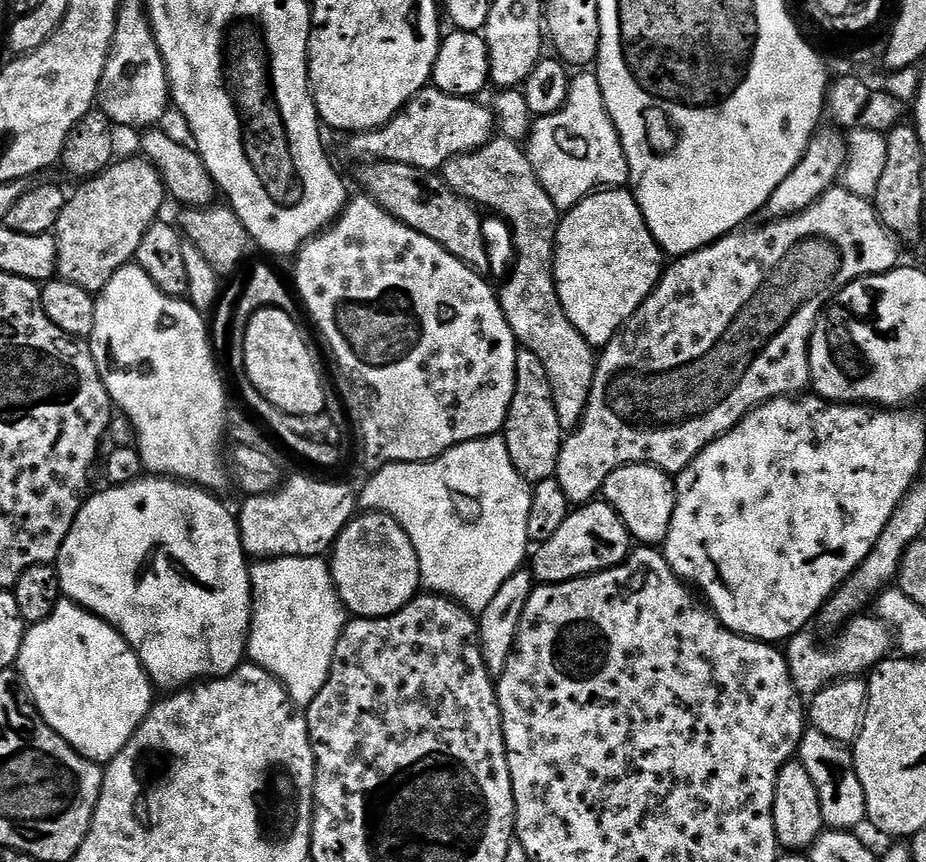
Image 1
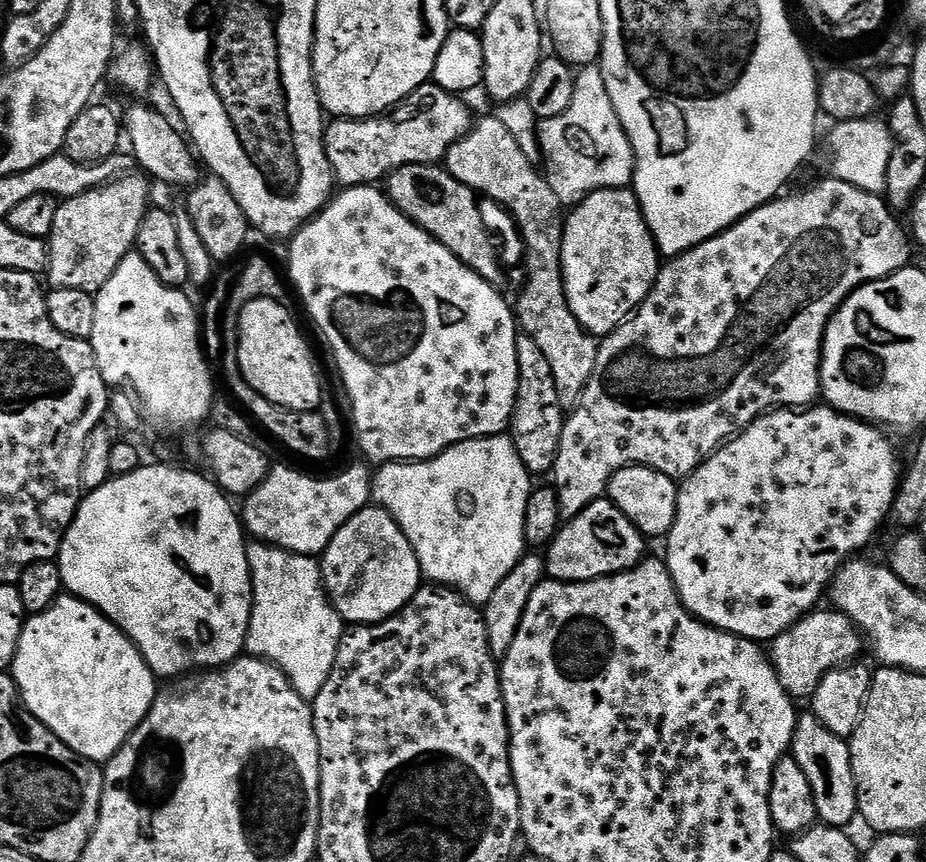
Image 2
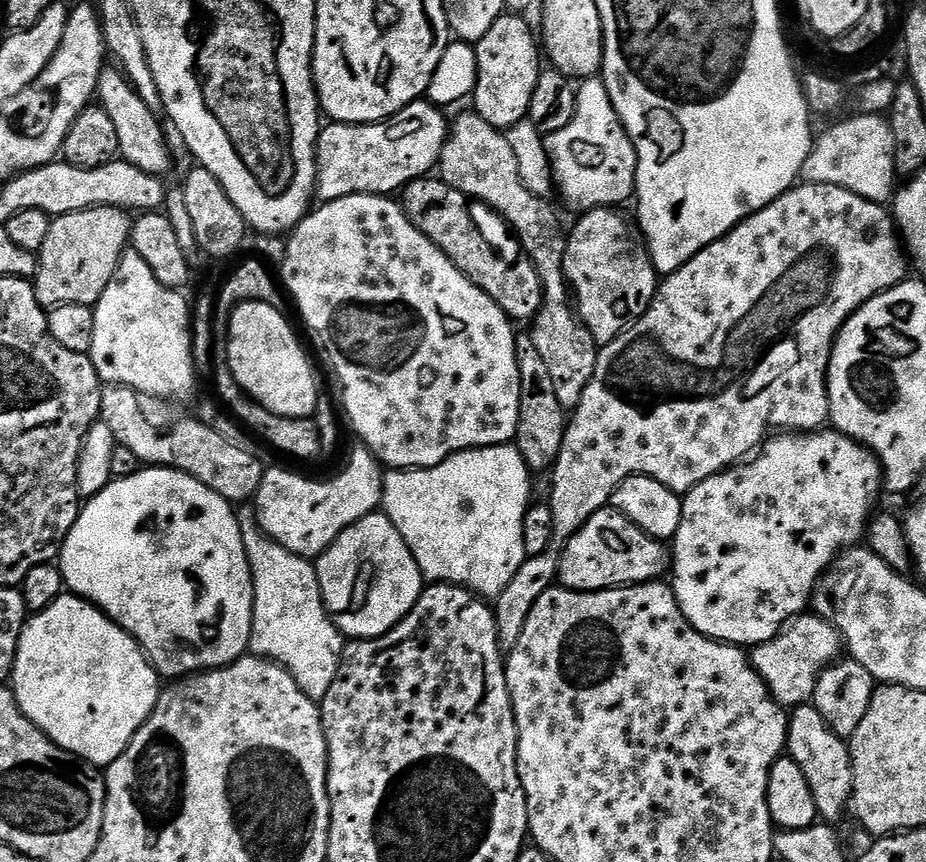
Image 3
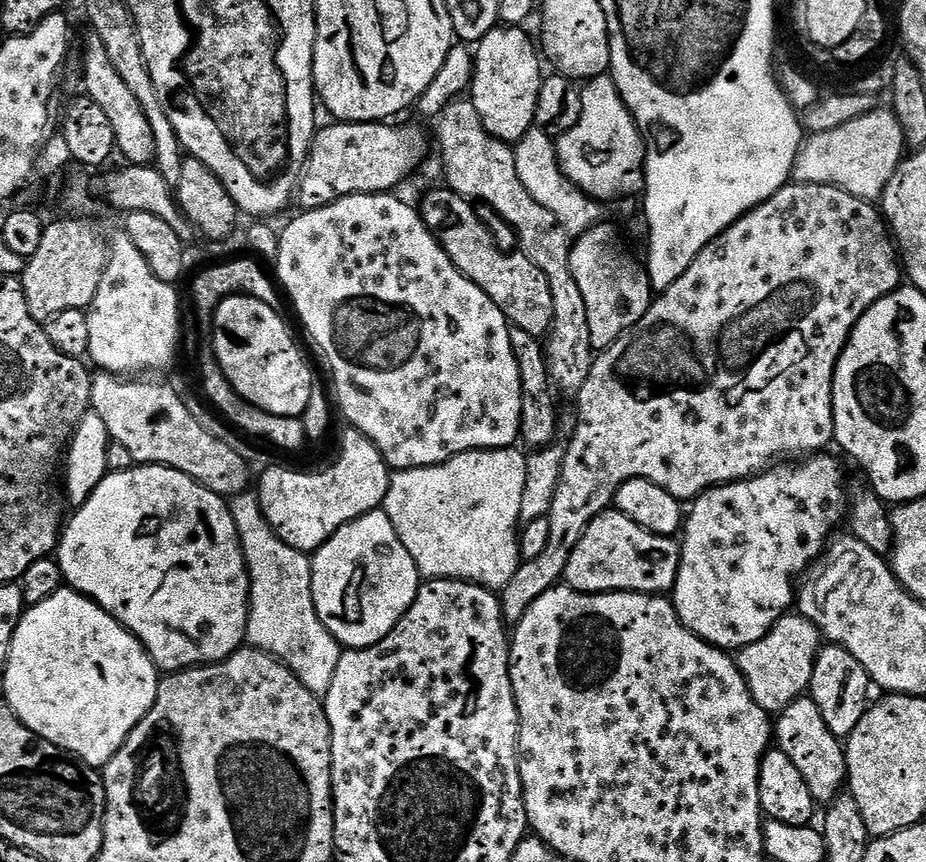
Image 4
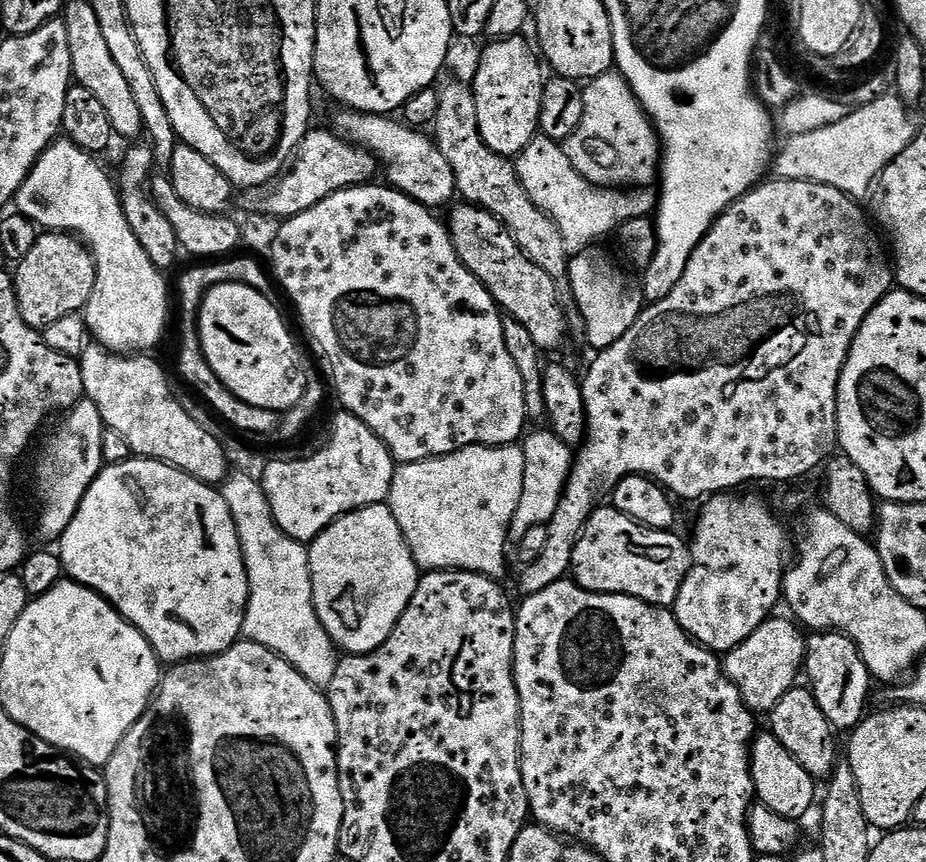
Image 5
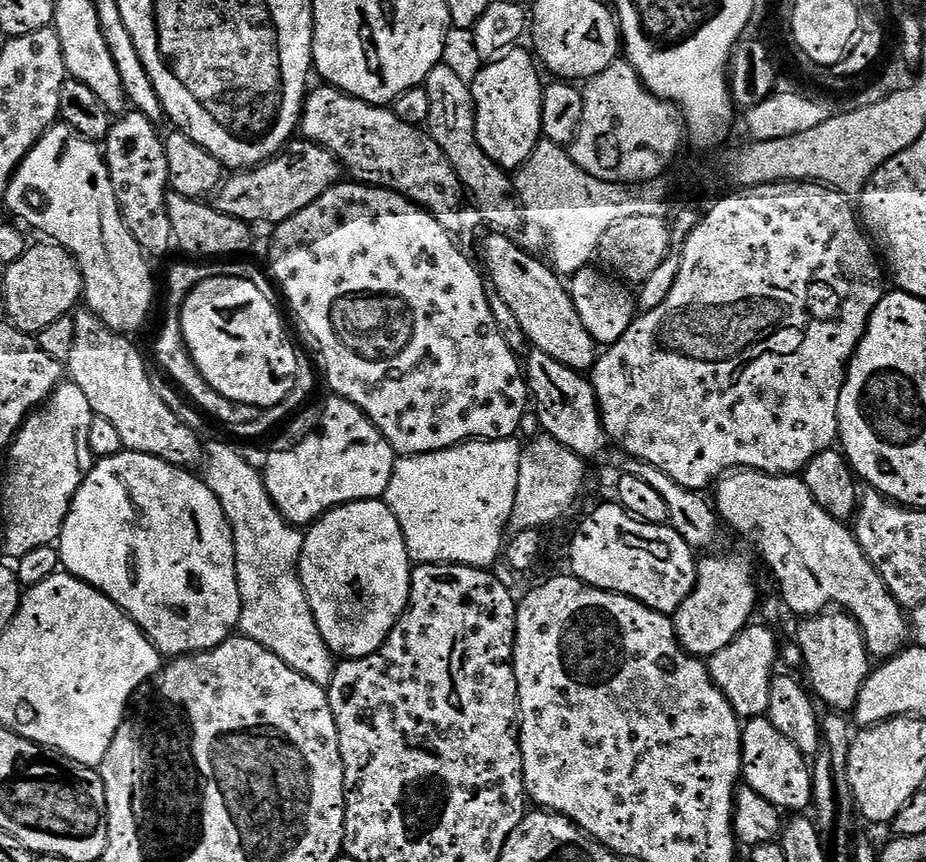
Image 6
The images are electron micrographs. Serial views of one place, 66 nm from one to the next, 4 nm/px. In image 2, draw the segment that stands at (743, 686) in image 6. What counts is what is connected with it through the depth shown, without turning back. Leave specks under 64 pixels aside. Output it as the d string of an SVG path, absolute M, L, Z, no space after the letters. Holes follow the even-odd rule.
M816 610L805 616L770 644L770 663L776 679L785 692L797 701L807 701L818 690L824 675L836 668L845 667L859 657L856 655L860 652L862 636L856 625L838 611L820 611Z

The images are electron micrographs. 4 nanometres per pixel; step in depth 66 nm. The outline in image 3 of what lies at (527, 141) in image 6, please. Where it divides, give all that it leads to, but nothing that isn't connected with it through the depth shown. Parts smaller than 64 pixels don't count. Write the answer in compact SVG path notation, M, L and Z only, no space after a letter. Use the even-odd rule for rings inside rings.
M520 14L499 16L494 26L490 26L484 37L474 44L477 56L474 111L490 122L490 126L501 130L513 128L527 117L530 98L534 98L534 86L538 86L542 71L542 48L537 33L535 36L531 26L524 20L525 17Z

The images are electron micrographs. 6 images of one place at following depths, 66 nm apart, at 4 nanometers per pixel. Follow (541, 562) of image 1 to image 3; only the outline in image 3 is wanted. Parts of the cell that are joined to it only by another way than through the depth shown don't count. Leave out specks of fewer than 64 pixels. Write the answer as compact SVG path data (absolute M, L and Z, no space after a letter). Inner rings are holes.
M611 506L596 511L581 528L568 539L560 552L558 580L573 592L600 592L603 588L618 588L634 584L656 582L669 571L670 552L661 541L652 539L638 526L634 526L623 514Z

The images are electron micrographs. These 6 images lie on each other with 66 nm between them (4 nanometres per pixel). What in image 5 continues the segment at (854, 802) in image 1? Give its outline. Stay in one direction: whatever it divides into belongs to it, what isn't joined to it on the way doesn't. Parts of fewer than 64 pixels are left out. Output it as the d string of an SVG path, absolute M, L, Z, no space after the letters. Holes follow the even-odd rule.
M797 686L786 694L782 694L778 706L774 706L774 710L770 714L770 720L772 720L770 735L778 738L778 742L782 742L782 746L786 746L786 750L790 750L790 754L794 754L798 766L802 766L802 770L806 770L806 774L810 774L813 780L827 781L838 759L837 733L834 731L832 723L826 718L826 714L822 714L812 691L807 687Z

